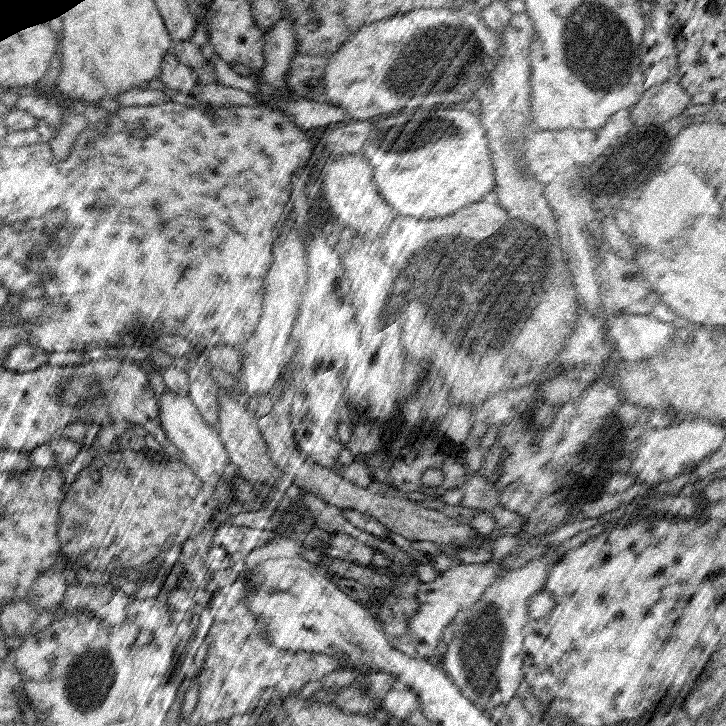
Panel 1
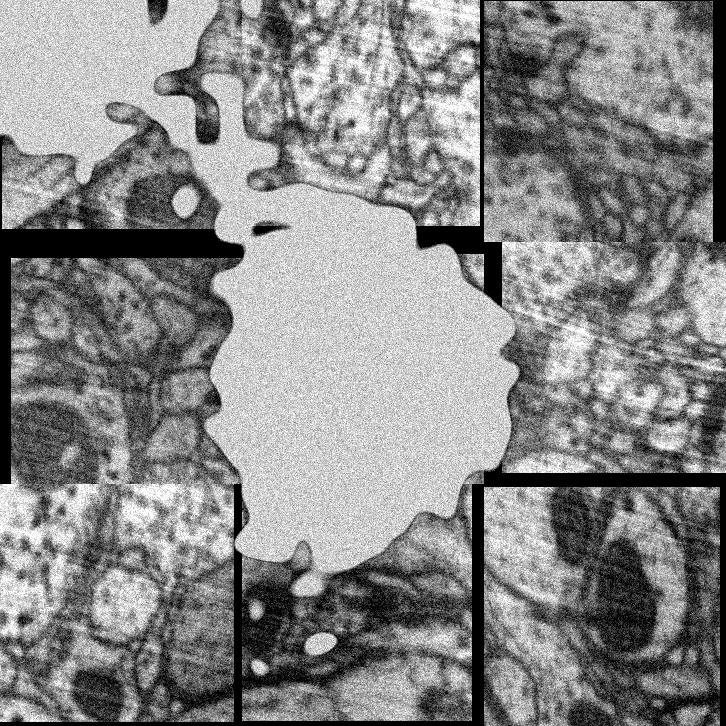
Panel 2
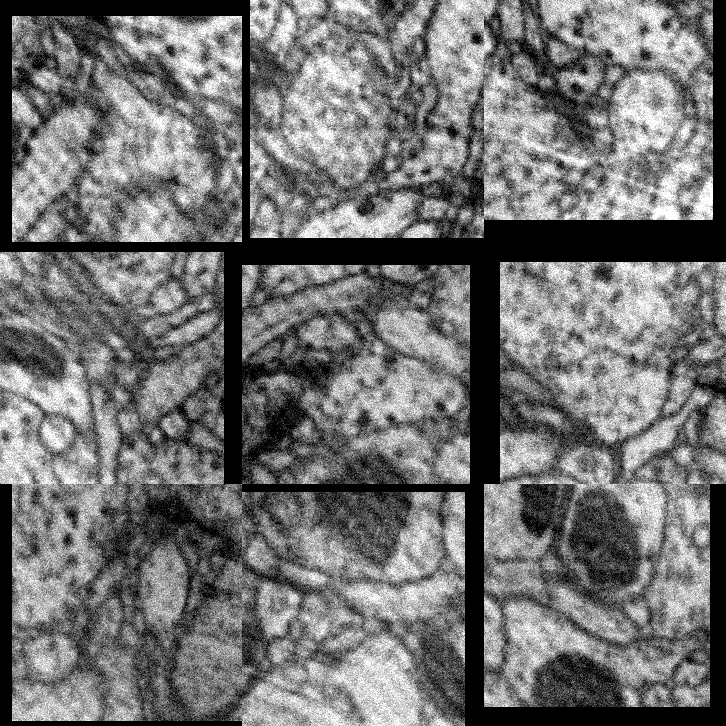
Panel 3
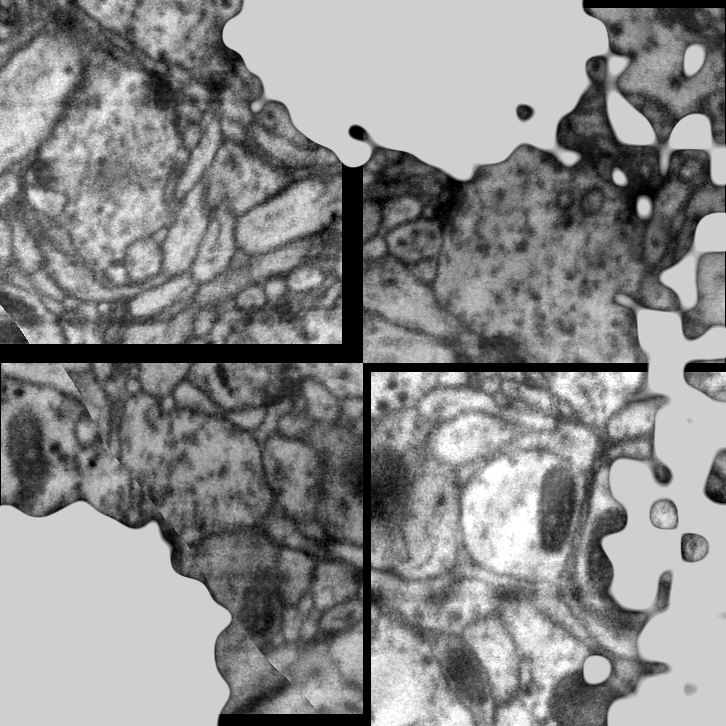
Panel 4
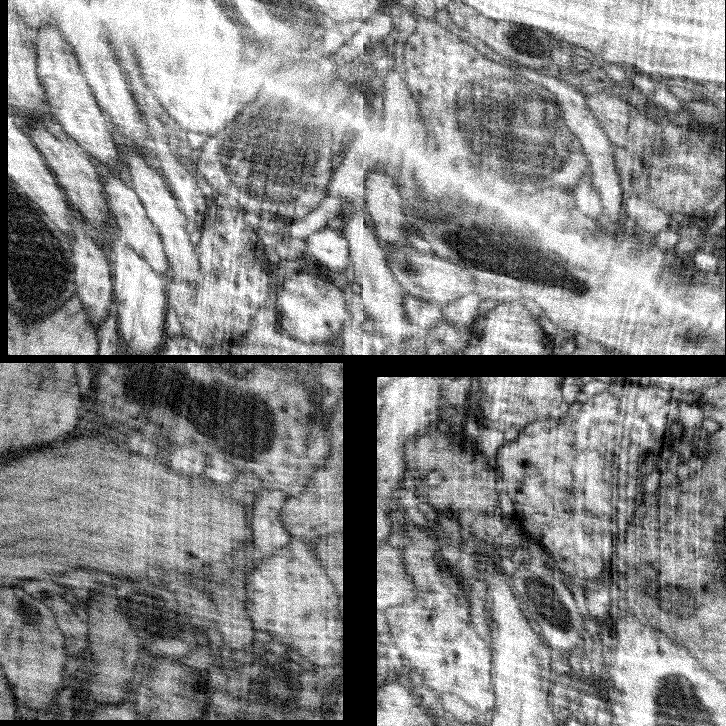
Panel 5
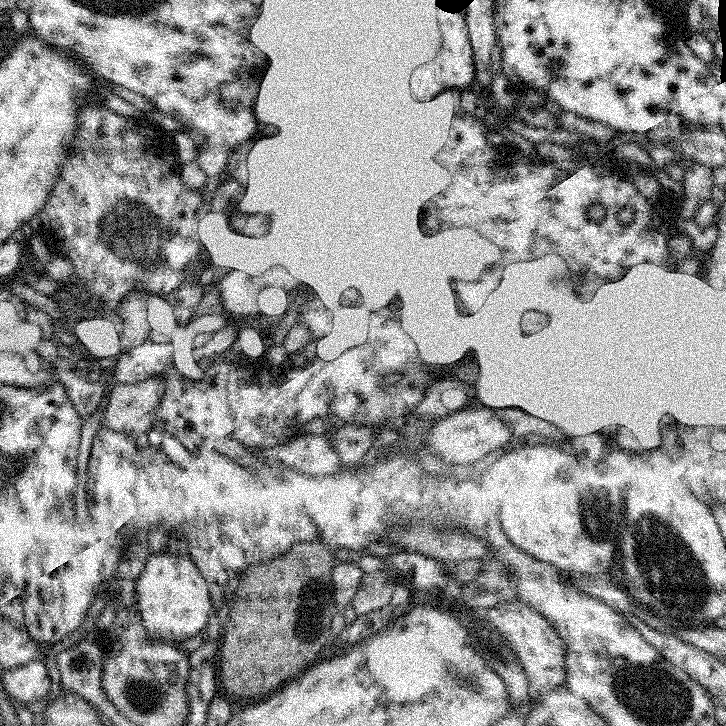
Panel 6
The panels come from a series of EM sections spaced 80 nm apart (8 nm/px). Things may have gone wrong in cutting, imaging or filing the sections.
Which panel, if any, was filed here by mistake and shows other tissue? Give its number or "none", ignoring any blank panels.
5

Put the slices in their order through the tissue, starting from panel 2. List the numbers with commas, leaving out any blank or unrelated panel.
2, 6, 4, 3, 1

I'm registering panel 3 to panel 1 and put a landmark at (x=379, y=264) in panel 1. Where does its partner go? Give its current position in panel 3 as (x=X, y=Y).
(x=423, y=449)

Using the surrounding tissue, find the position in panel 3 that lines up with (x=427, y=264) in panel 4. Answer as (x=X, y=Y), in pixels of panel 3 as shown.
(x=426, y=295)

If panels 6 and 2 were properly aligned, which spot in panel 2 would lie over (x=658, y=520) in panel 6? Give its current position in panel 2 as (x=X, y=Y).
(x=626, y=536)

